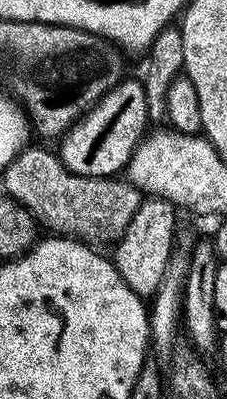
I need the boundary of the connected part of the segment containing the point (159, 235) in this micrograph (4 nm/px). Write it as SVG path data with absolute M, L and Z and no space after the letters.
M161 198L143 199L140 210L128 222L128 230L113 245L114 269L124 278L124 282L135 294L143 298L151 298L160 289L164 280L165 268L168 266L171 251L175 246L176 229L174 230L175 205Z

